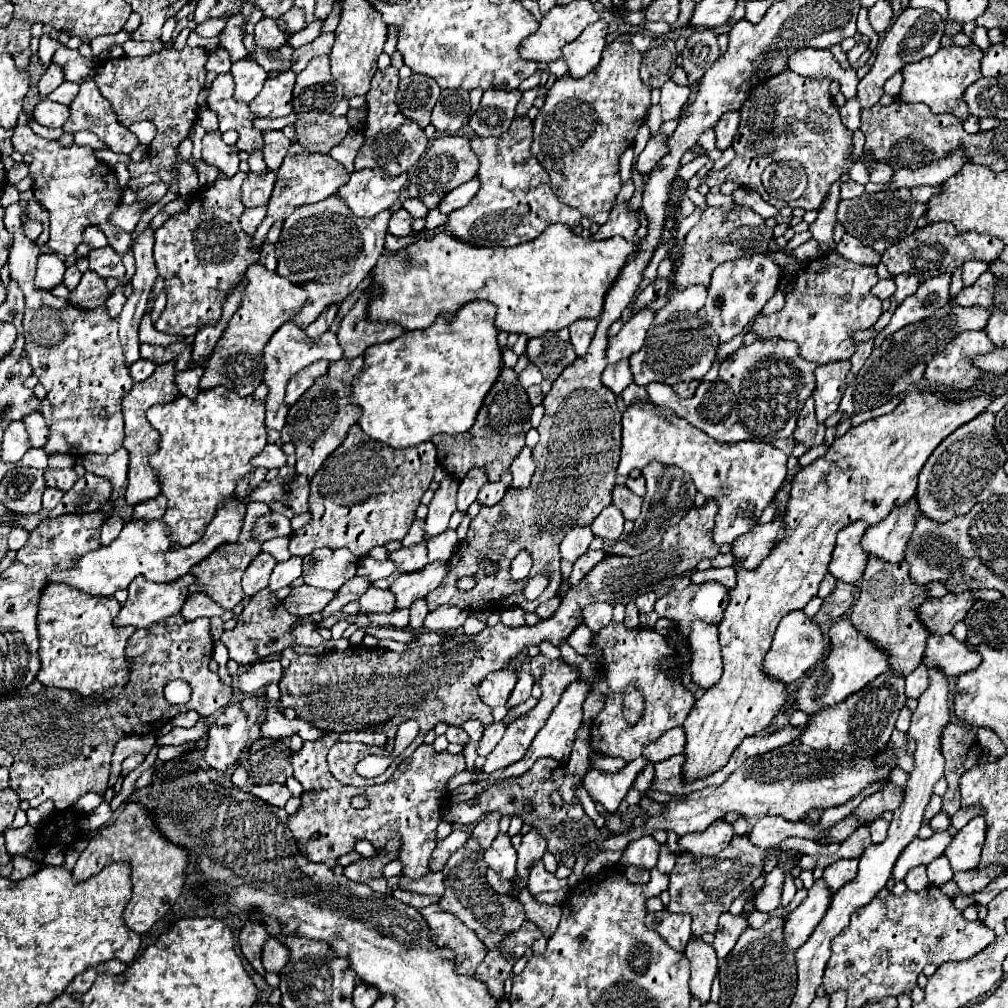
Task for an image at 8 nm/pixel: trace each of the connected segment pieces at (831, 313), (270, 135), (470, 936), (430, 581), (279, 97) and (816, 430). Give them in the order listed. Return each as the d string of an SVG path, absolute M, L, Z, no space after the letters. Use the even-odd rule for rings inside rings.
M836 251L818 257L796 273L794 289L786 293L784 307L770 315L756 315L750 333L756 333L758 339L792 339L798 343L800 353L806 359L812 359L820 365L850 359L858 345L854 333L872 327L882 315L880 299L870 295L870 289L876 281L876 267L852 263Z
M272 129L262 131L262 139L264 139L264 147L262 147L264 163L268 165L270 171L278 171L292 141L282 131L272 131Z
M428 905L420 909L420 913L432 927L436 945L446 945L454 949L456 971L462 975L474 975L480 961L486 957L486 947L476 937L476 933L462 925L462 921L456 915L440 909L440 905Z
M430 563L420 571L414 573L400 573L394 583L390 585L390 591L396 597L396 609L410 609L410 605L418 599L424 599L430 591L434 591L446 575L446 563Z
M284 71L272 79L266 79L258 97L250 103L250 111L256 117L286 117L292 113L292 87L296 73Z
M810 397L808 403L804 403L804 409L800 411L800 419L794 431L794 439L804 447L816 447L824 441L824 425L816 423L814 415L814 399Z

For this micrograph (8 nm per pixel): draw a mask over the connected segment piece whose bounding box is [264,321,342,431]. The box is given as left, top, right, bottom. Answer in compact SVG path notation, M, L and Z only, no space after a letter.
M284 323L268 341L264 347L264 385L268 387L268 397L266 397L266 427L280 431L284 427L286 415L288 415L288 405L284 403L286 395L286 385L292 375L302 371L306 365L318 359L328 359L328 361L338 361L342 359L342 347L338 345L338 339L334 333L326 331L322 337L318 337L318 343L306 343L298 339L308 339L302 329L298 329L294 323Z

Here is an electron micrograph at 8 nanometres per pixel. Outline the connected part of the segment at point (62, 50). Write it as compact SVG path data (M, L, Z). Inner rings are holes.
M61 46L54 54L52 62L64 66L65 63L67 63L68 61L72 61L75 58L78 58L78 56L79 51L77 49L73 50L68 49L66 46Z

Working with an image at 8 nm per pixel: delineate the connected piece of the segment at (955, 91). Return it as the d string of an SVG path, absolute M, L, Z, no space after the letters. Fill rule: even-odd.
M974 43L968 47L958 47L958 45L940 47L936 55L916 63L908 63L900 69L904 81L902 81L898 99L902 103L926 103L930 111L936 115L954 113L958 119L966 119L968 109L964 107L962 93L964 93L964 87L968 87L970 83L982 77L980 61L982 61L982 51Z

